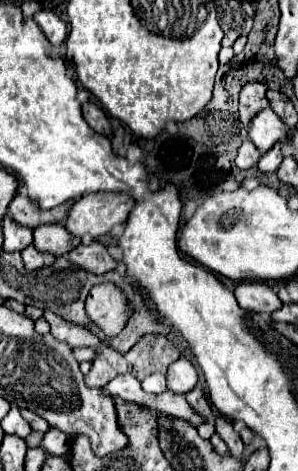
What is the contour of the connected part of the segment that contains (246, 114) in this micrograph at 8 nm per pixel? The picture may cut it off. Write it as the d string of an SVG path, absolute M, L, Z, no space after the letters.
M247 82L239 94L239 118L245 126L249 126L251 118L269 106L265 96L267 86L263 82Z

